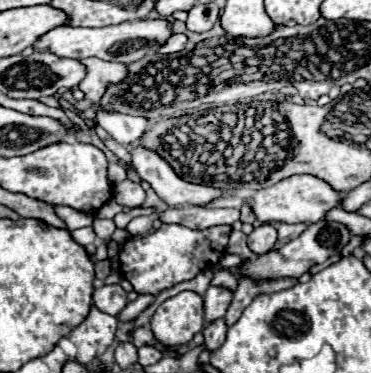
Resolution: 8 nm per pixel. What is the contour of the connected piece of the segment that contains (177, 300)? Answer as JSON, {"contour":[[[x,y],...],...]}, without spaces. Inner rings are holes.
{"contour":[[[181,292],[165,300],[151,318],[151,332],[165,348],[189,344],[203,330],[203,298],[195,292]]]}

